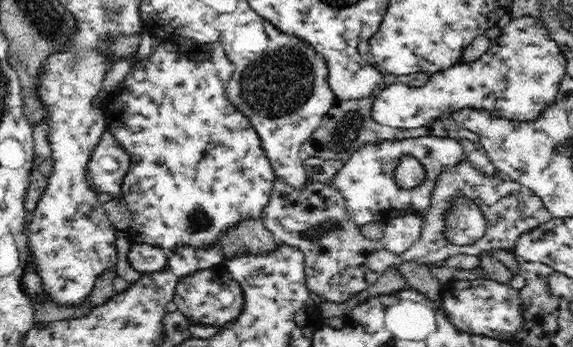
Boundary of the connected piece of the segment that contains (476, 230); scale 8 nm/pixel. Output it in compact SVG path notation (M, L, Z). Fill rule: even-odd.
M459 200L459 205L451 212L447 236L456 244L474 244L485 232L485 222L478 207L468 201Z

